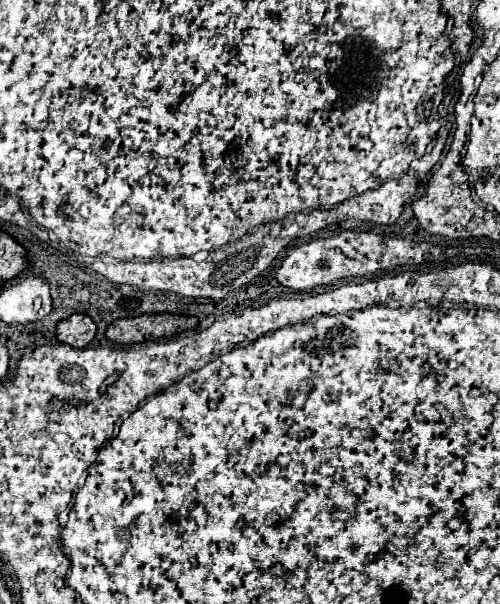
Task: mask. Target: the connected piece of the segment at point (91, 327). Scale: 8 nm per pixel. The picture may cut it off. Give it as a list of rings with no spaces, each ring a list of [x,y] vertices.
[[[73,314],[57,322],[57,340],[63,344],[85,348],[95,338],[95,324],[87,314]]]

